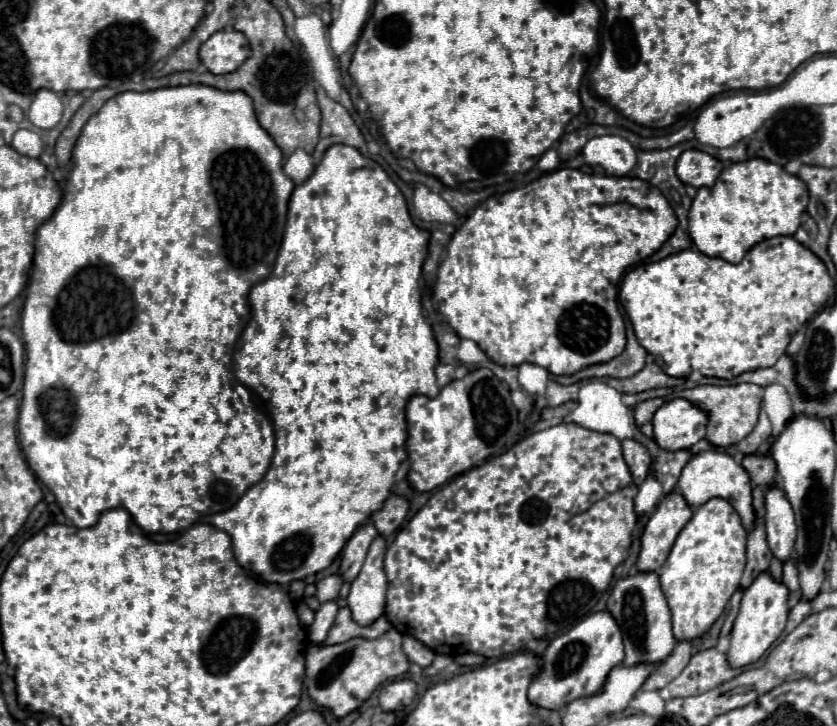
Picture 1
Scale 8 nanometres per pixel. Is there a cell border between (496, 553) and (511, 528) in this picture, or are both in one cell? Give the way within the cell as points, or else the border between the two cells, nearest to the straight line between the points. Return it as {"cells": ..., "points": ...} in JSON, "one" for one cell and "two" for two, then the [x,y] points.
{"cells":"one","points":[[504,543]]}

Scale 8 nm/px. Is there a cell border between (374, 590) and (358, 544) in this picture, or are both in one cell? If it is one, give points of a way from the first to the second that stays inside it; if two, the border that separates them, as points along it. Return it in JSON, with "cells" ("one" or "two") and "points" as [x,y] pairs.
{"cells":"two","points":[[351,583],[360,573],[371,543],[379,535]]}

